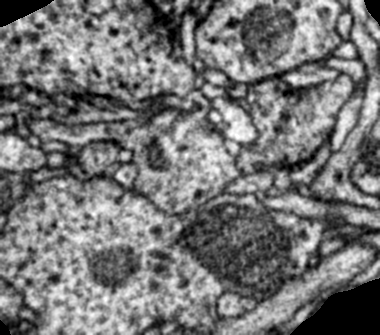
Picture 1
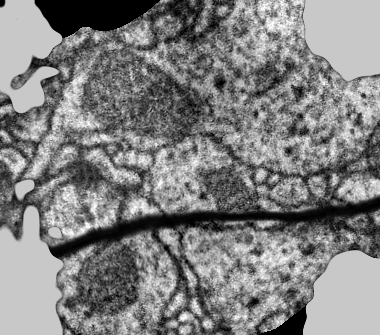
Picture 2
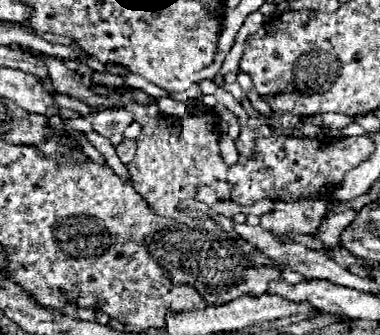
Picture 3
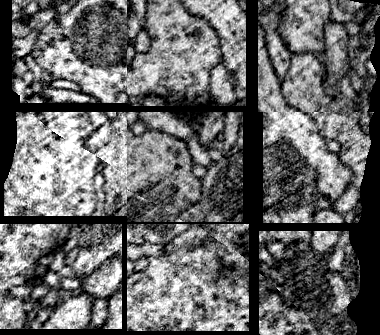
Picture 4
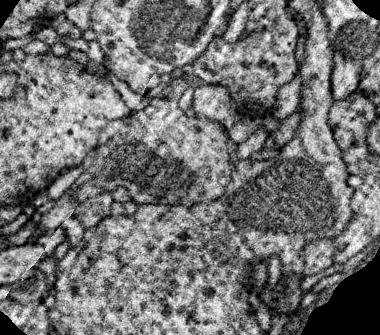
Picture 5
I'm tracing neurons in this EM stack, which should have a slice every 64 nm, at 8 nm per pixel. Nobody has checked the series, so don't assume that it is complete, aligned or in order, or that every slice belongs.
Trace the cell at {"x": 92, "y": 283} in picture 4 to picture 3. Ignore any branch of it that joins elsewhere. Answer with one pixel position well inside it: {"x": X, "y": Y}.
{"x": 111, "y": 122}

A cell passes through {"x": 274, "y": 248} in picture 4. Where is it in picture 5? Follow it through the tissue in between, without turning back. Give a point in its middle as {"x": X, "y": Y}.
{"x": 273, "y": 263}

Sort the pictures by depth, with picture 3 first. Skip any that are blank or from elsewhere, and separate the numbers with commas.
3, 1, 2, 5, 4

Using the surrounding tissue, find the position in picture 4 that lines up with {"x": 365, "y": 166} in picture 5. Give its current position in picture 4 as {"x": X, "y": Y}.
{"x": 337, "y": 127}

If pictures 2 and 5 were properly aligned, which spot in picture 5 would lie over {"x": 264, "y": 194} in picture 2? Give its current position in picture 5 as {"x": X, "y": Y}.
{"x": 113, "y": 188}

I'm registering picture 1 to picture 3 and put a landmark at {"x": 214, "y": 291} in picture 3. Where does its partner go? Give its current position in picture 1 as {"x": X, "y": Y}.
{"x": 258, "y": 280}

